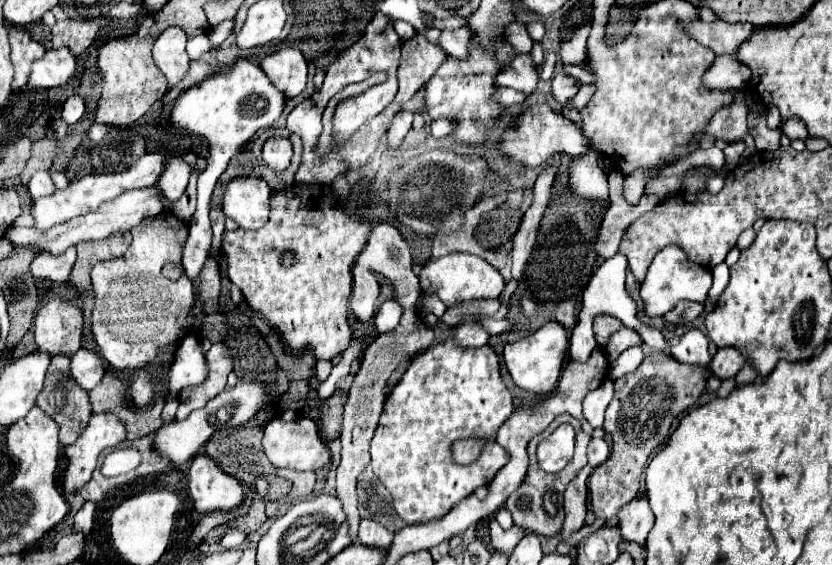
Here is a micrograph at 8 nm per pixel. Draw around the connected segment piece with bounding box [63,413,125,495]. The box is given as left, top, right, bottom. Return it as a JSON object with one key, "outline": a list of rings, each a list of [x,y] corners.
{"outline":[[[111,413],[93,415],[85,431],[79,439],[65,449],[69,459],[65,477],[63,477],[63,491],[73,495],[77,493],[89,479],[93,469],[97,467],[97,459],[103,449],[115,447],[125,441],[125,425]]]}

